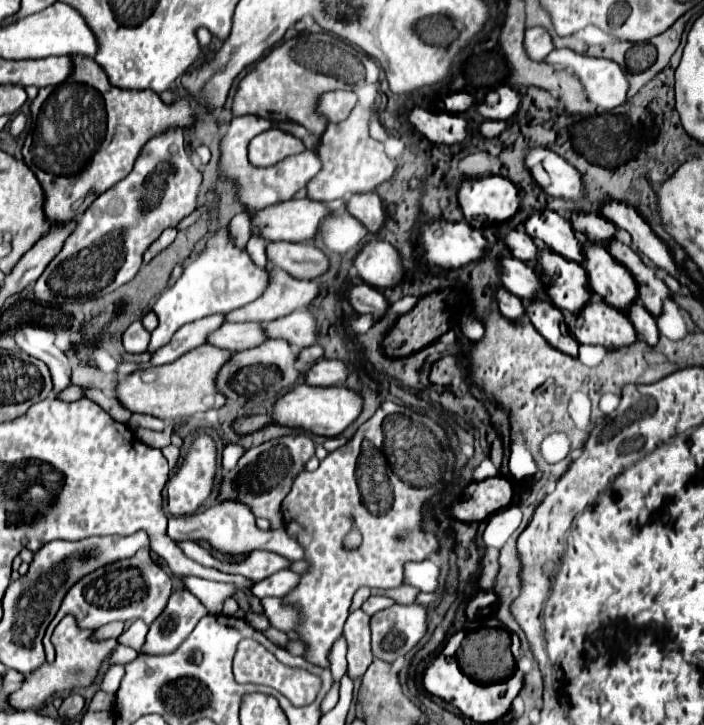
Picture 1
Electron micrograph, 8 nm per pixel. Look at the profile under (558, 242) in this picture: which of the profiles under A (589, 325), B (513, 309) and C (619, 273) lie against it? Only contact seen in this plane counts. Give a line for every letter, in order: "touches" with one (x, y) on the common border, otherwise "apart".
A: apart
B: apart
C: touches (584, 255)

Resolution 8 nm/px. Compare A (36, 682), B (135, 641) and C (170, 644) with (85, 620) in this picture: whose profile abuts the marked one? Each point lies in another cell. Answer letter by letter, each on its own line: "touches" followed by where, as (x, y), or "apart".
A: touches (54, 630)
B: touches (141, 620)
C: touches (164, 607)

